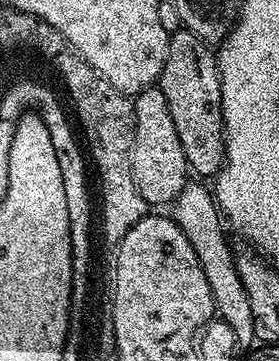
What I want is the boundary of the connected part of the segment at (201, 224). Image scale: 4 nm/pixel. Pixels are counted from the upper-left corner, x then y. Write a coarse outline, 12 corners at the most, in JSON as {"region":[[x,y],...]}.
{"region":[[186,184],[171,219],[187,234],[216,315],[238,345],[255,333],[251,302],[212,191]]}

